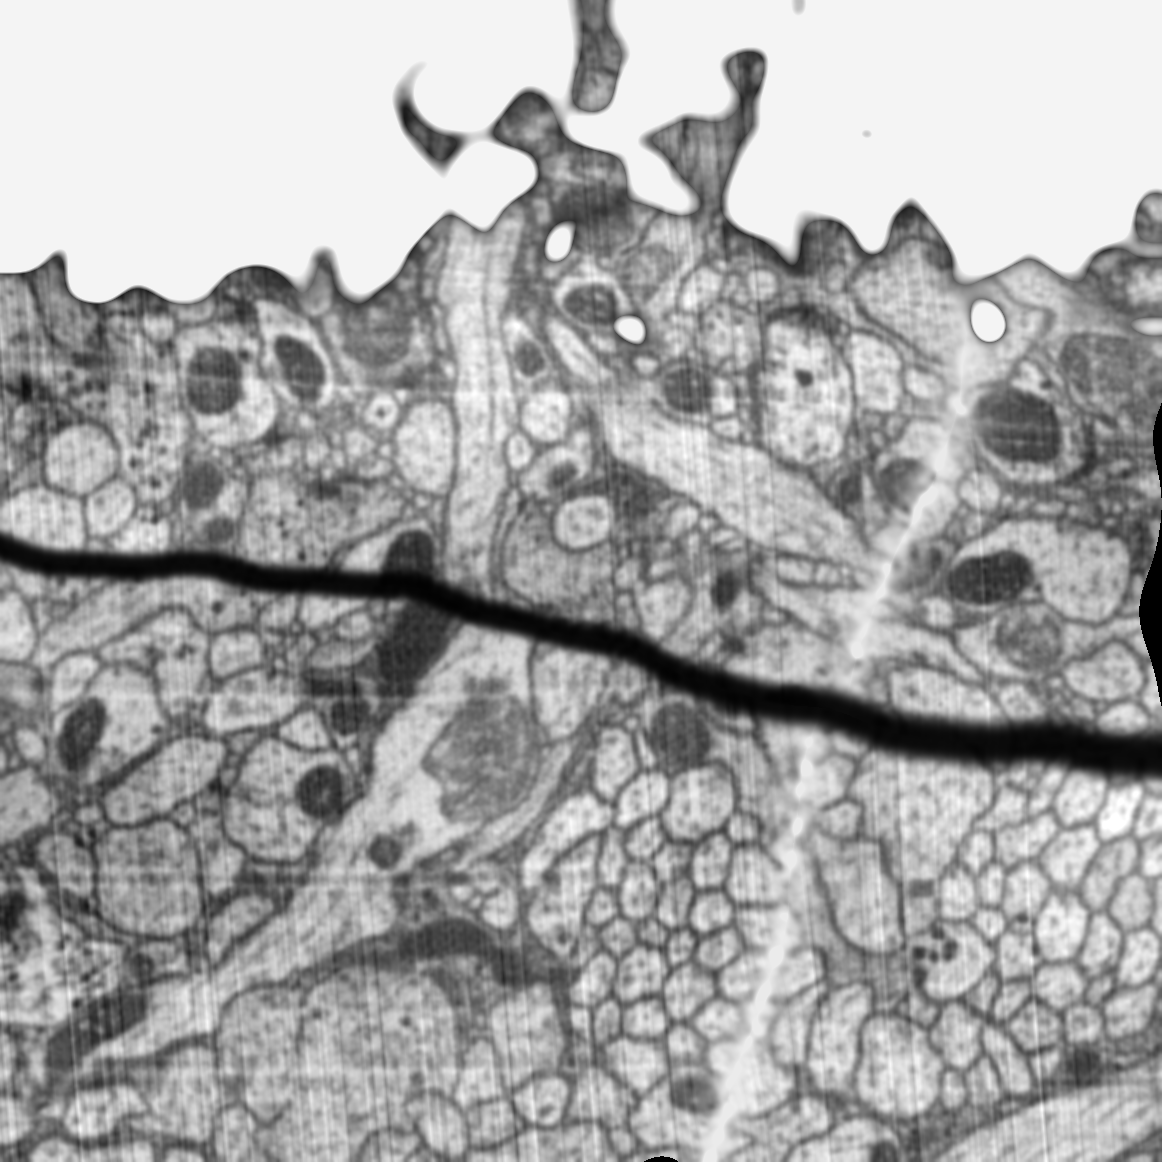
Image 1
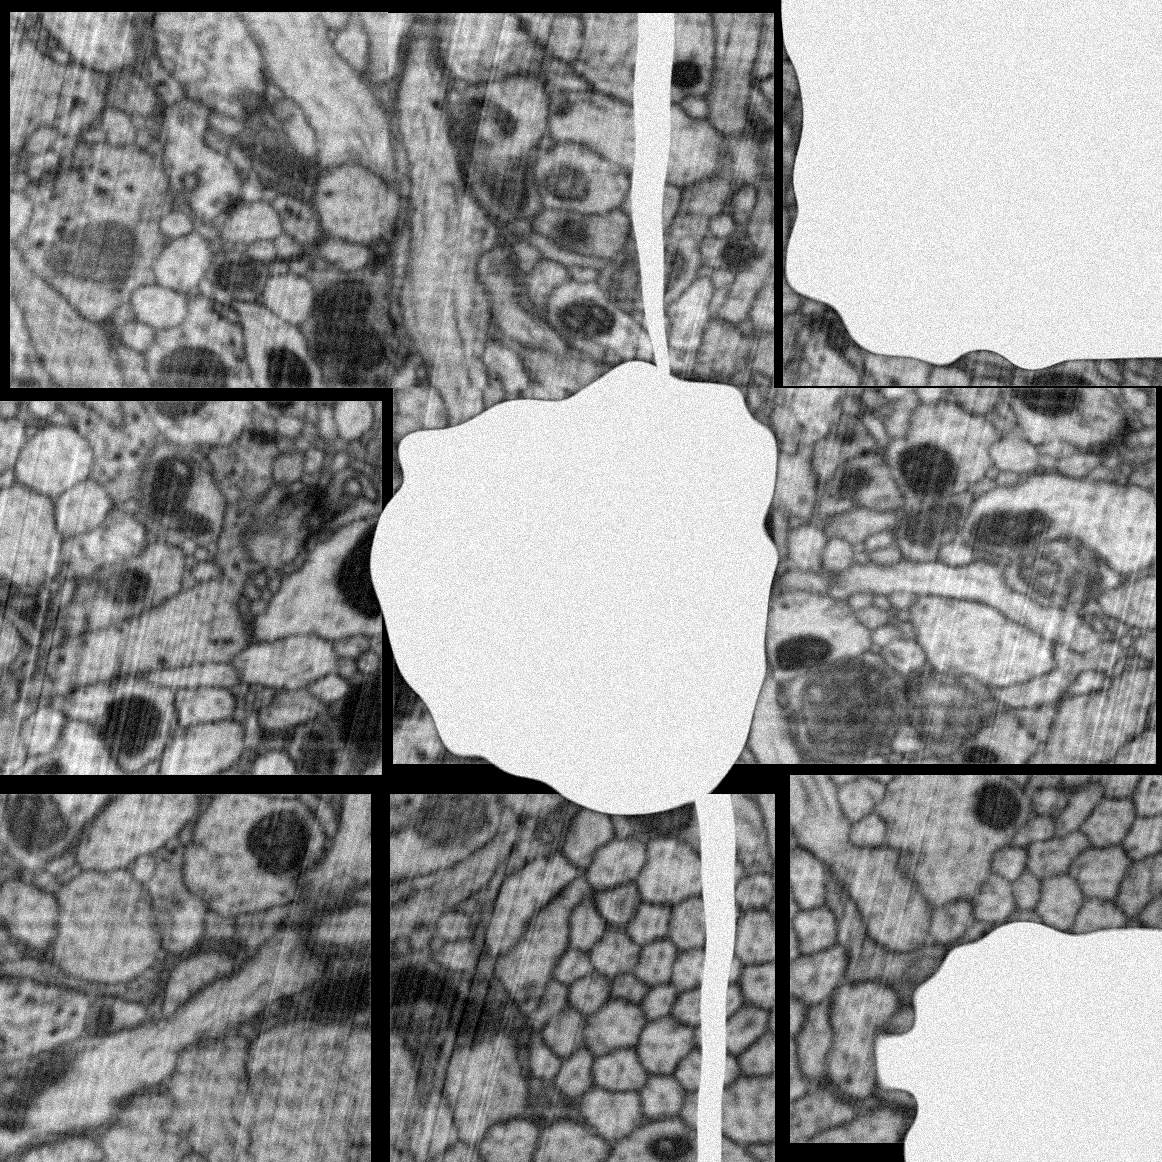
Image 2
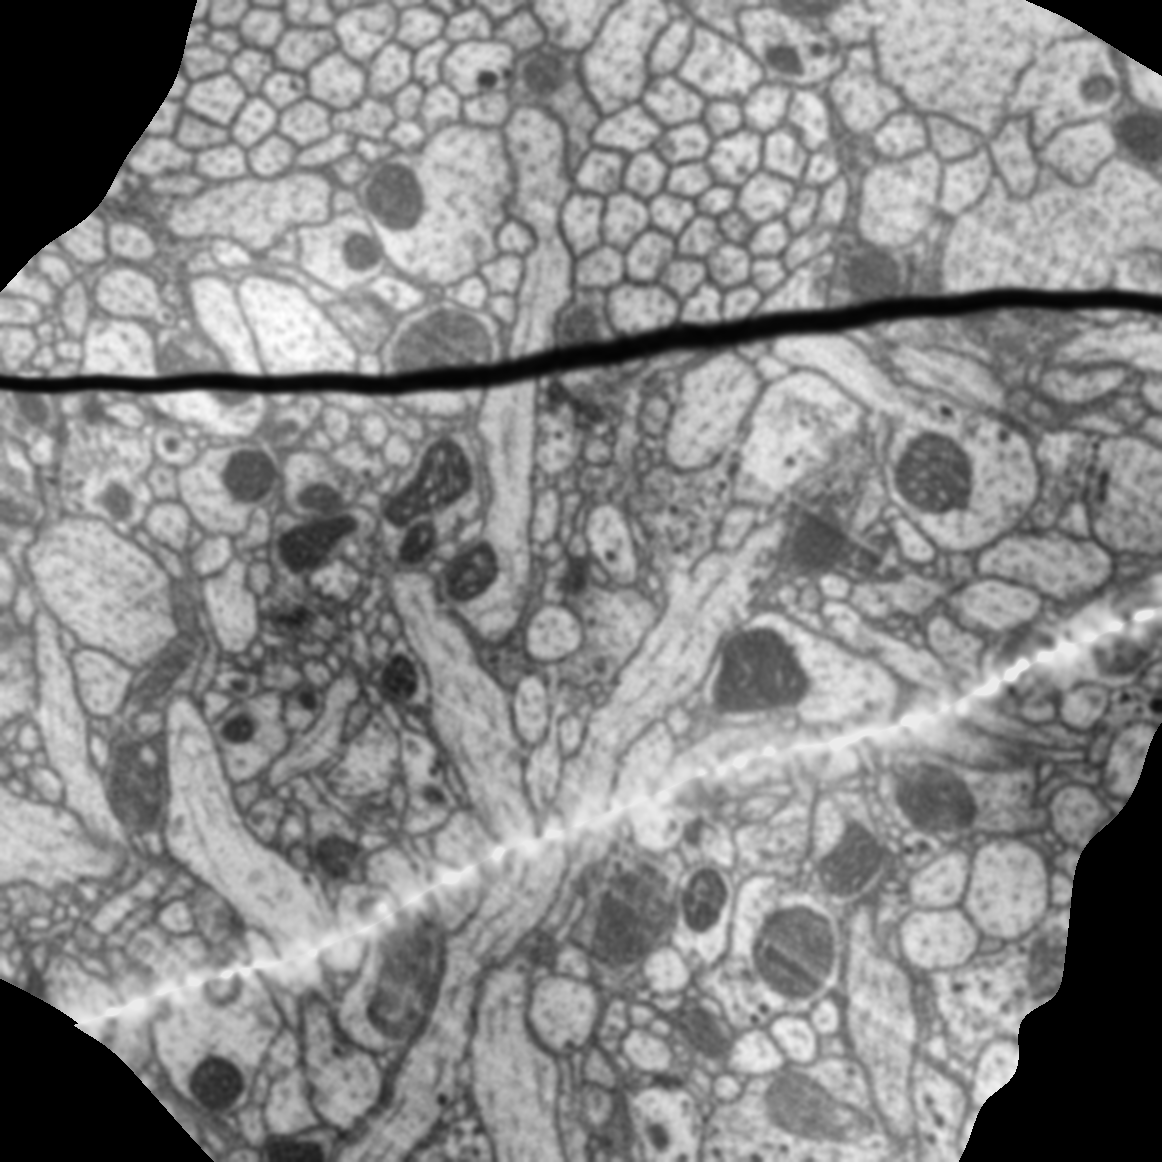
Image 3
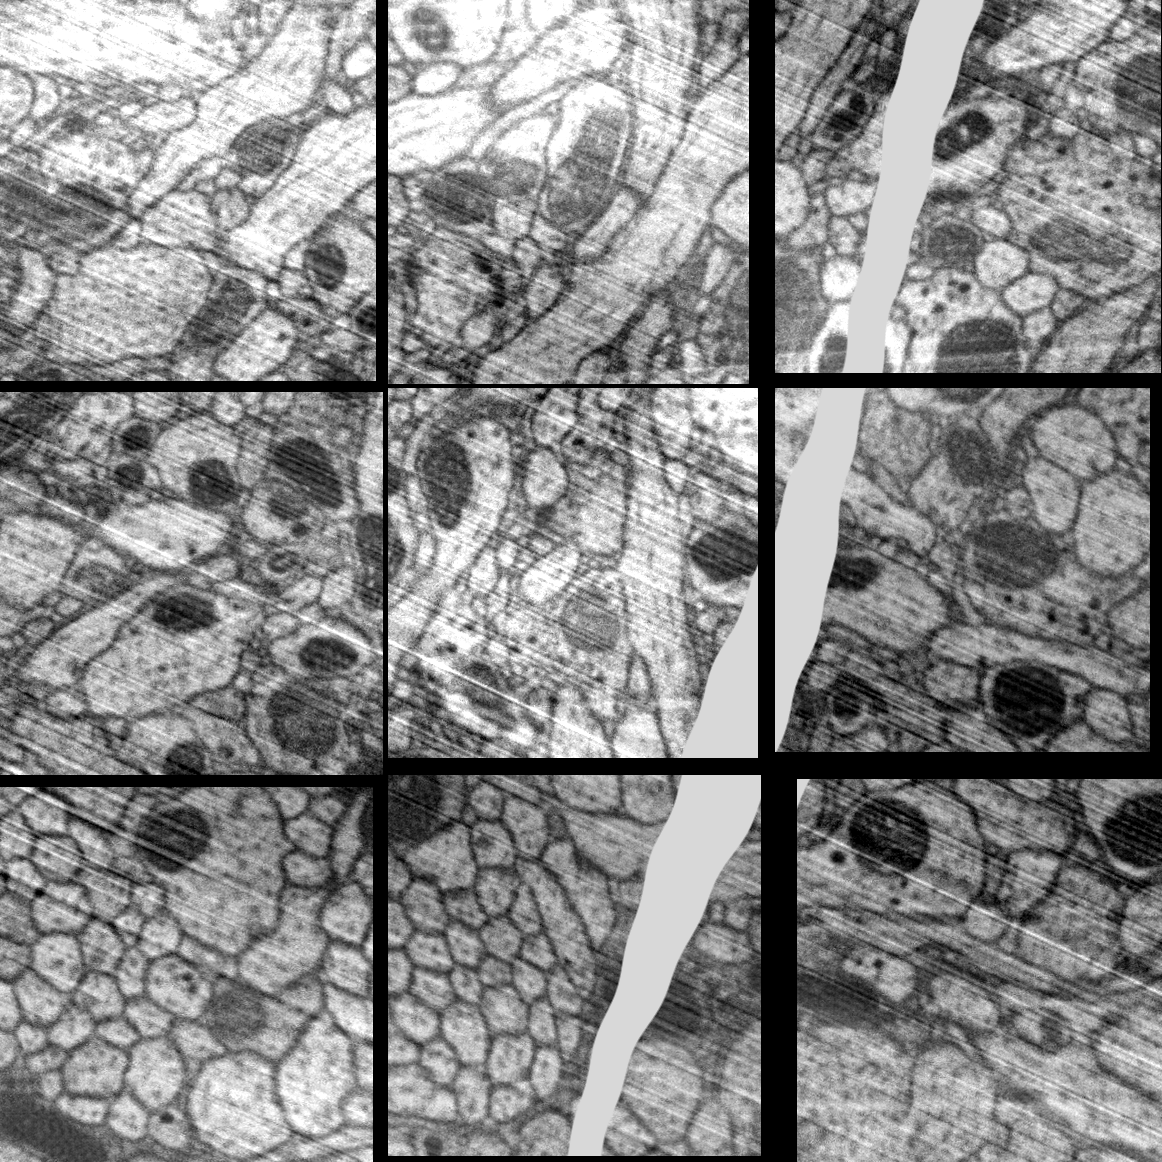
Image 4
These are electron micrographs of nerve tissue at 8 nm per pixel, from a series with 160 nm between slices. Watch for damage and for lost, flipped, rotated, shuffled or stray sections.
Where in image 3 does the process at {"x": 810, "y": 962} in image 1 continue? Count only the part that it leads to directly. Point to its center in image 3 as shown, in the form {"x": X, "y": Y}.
{"x": 632, "y": 130}

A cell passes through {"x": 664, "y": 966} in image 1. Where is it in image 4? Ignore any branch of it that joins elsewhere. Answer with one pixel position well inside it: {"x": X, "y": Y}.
{"x": 505, "y": 1011}

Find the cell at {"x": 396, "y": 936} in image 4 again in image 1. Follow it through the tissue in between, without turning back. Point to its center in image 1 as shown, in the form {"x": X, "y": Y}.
{"x": 750, "y": 879}

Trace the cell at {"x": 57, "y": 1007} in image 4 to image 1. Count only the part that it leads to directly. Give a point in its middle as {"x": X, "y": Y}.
{"x": 1102, "y": 945}

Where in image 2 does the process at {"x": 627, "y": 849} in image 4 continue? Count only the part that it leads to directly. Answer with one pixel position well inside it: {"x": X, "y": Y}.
{"x": 247, "y": 852}

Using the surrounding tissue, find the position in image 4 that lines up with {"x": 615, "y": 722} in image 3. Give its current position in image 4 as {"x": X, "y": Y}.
{"x": 636, "y": 434}

